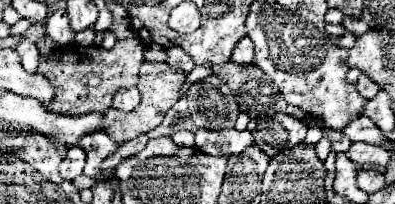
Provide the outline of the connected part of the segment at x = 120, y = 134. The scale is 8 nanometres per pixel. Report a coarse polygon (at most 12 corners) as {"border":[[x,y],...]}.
{"border":[[142,62],[140,106],[106,112],[104,130],[126,142],[156,128],[180,100],[186,74]]}

